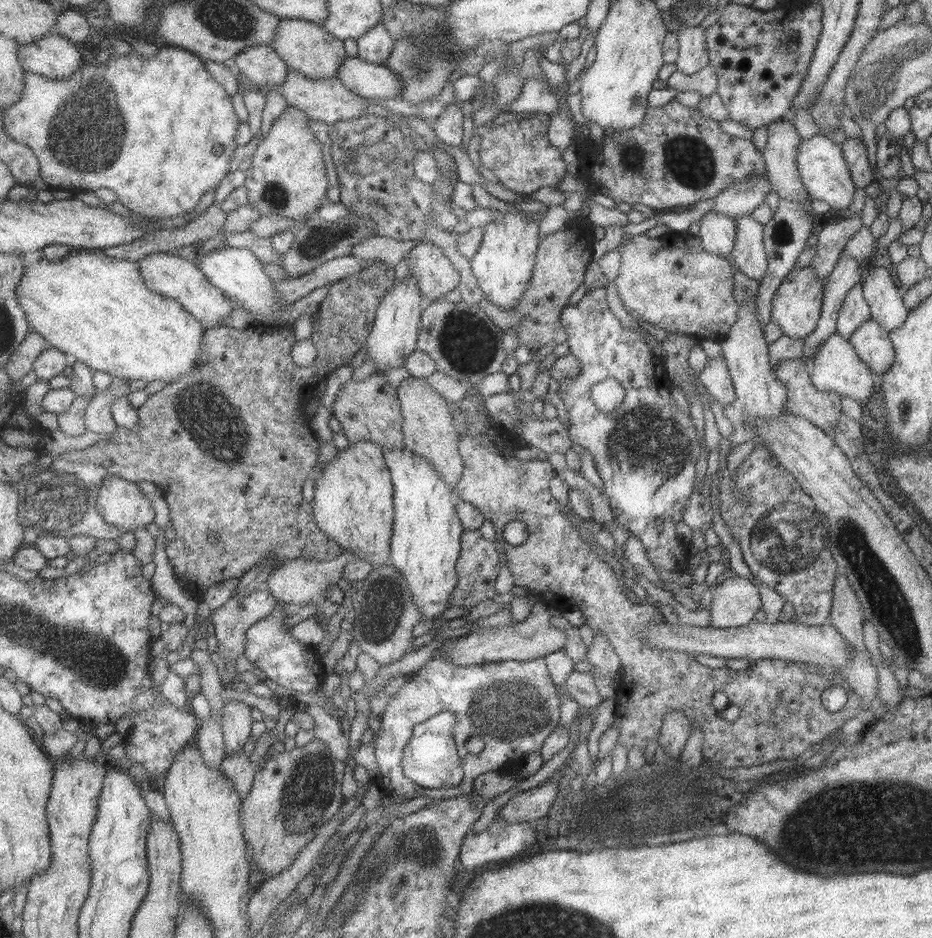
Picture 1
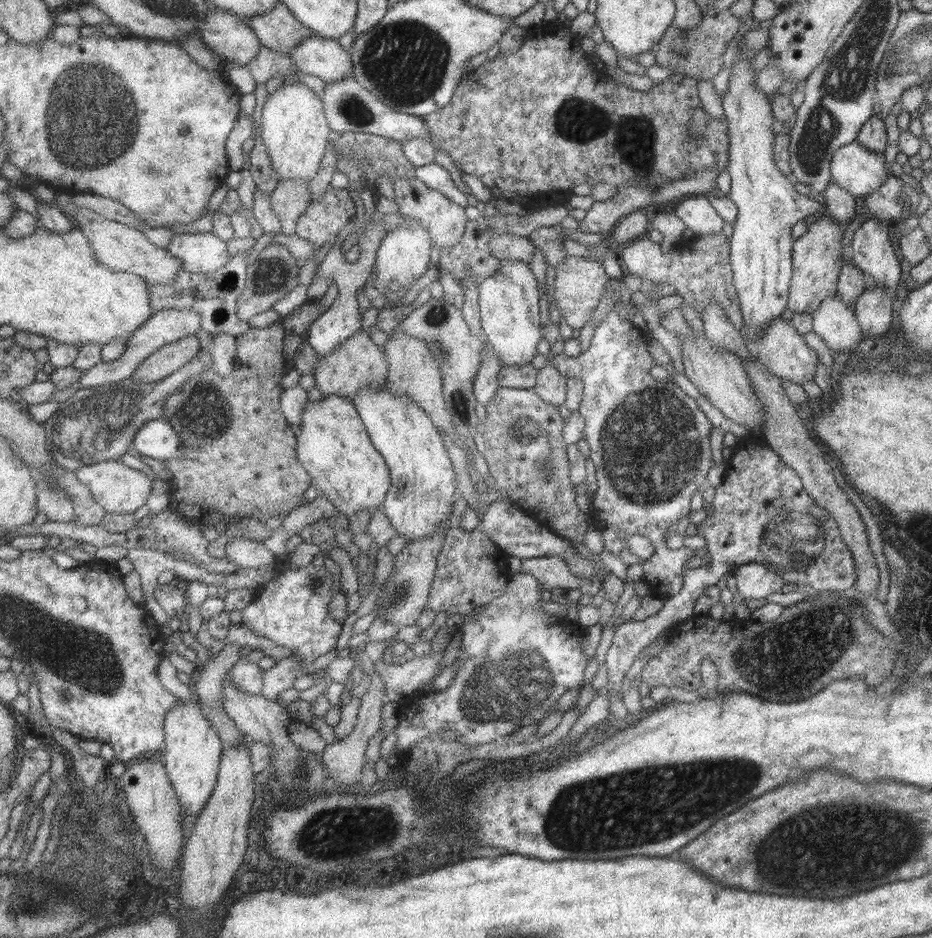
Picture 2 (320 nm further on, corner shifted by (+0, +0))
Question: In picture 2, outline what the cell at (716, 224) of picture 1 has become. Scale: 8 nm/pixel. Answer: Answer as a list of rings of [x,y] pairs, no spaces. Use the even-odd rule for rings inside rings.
[[[695,194],[692,198],[681,200],[675,206],[673,214],[683,221],[685,228],[696,234],[721,232],[723,219],[703,195]]]

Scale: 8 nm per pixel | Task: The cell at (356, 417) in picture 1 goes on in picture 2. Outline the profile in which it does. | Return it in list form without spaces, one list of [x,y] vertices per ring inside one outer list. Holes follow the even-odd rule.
[[[368,331],[356,332],[351,338],[344,340],[331,354],[315,356],[315,382],[323,396],[338,394],[354,402],[357,393],[365,387],[384,387],[388,384],[390,364],[381,346],[377,346],[369,337]]]

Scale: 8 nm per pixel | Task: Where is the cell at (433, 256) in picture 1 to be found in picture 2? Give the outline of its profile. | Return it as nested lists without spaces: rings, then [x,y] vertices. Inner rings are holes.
[[[394,177],[393,188],[395,200],[400,206],[400,213],[420,220],[420,223],[428,230],[431,246],[437,246],[439,250],[446,249],[459,242],[465,231],[466,218],[462,205],[455,204],[450,197],[442,192],[428,187],[417,177]]]

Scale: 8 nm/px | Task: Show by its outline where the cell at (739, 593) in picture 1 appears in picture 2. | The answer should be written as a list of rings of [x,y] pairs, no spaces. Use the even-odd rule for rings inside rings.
[[[764,564],[739,565],[733,576],[735,577],[735,590],[743,600],[765,598],[771,592],[780,591],[784,584],[783,577],[765,568]]]

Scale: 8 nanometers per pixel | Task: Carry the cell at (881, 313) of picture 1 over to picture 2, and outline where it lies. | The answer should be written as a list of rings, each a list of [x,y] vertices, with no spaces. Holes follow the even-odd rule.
[[[865,217],[853,233],[851,260],[877,284],[894,290],[901,272],[899,260],[889,240],[887,230],[883,230],[878,218]]]

